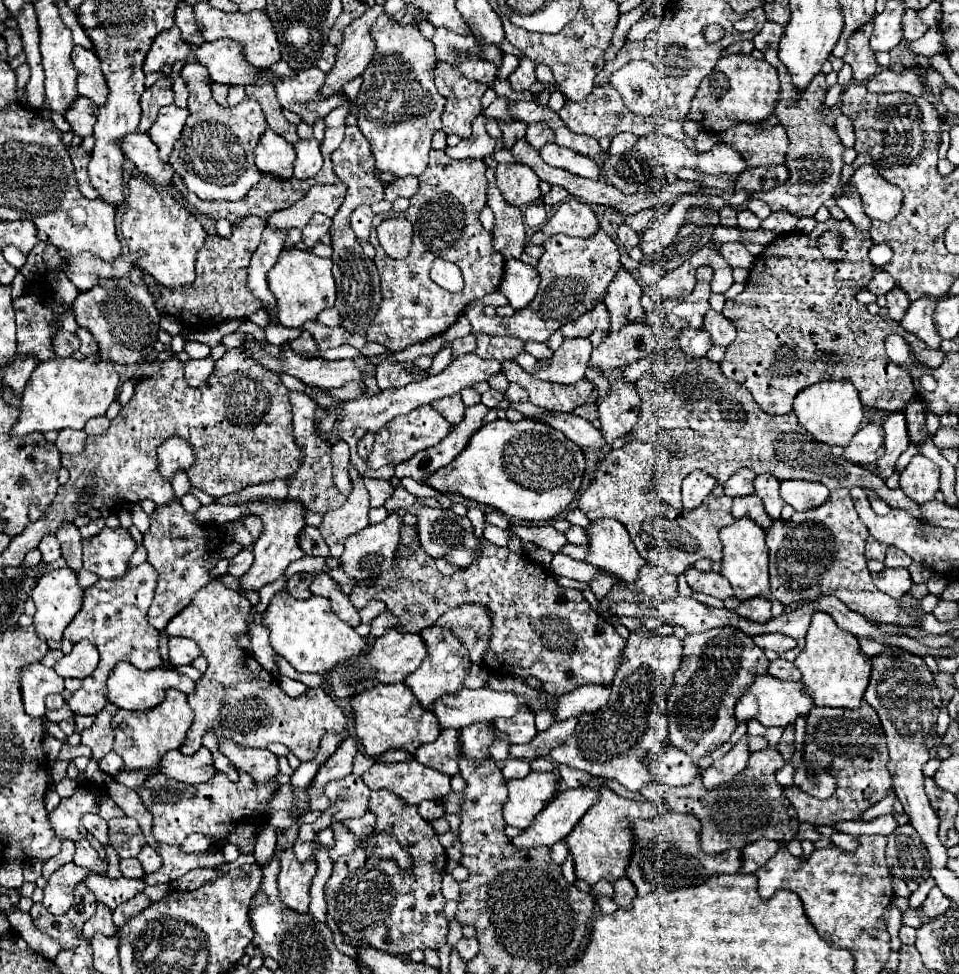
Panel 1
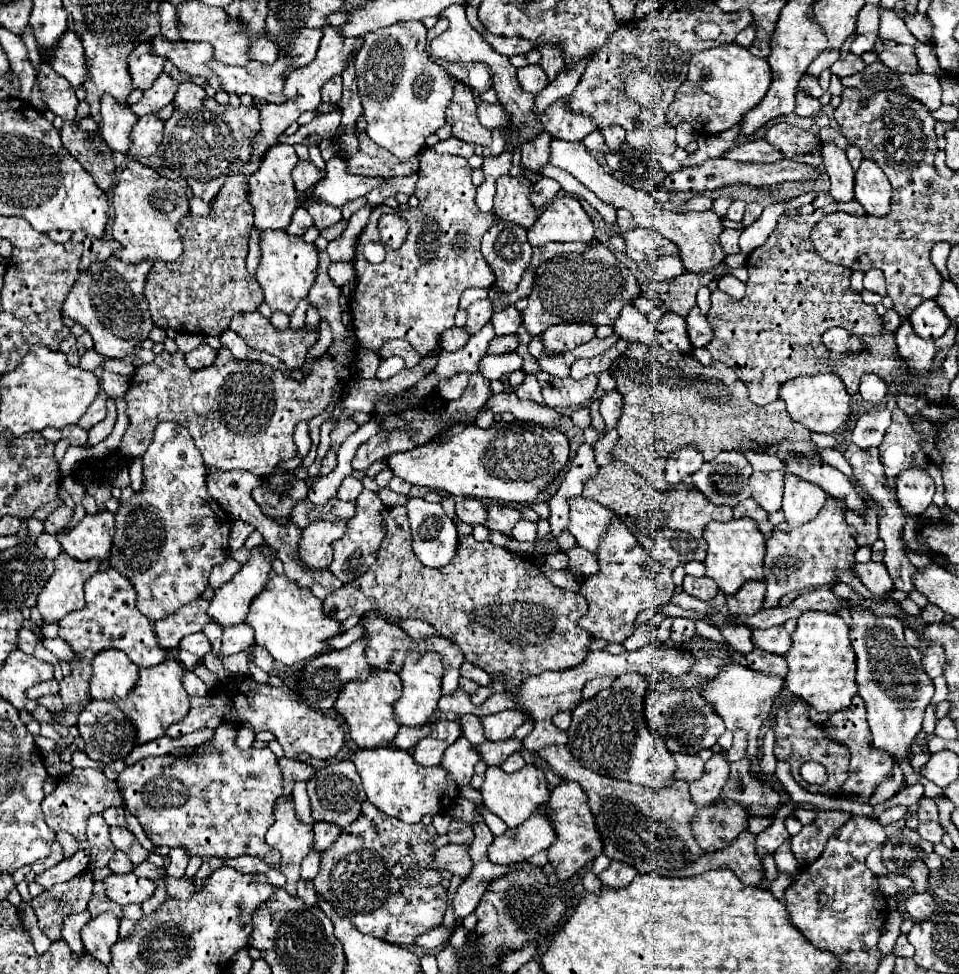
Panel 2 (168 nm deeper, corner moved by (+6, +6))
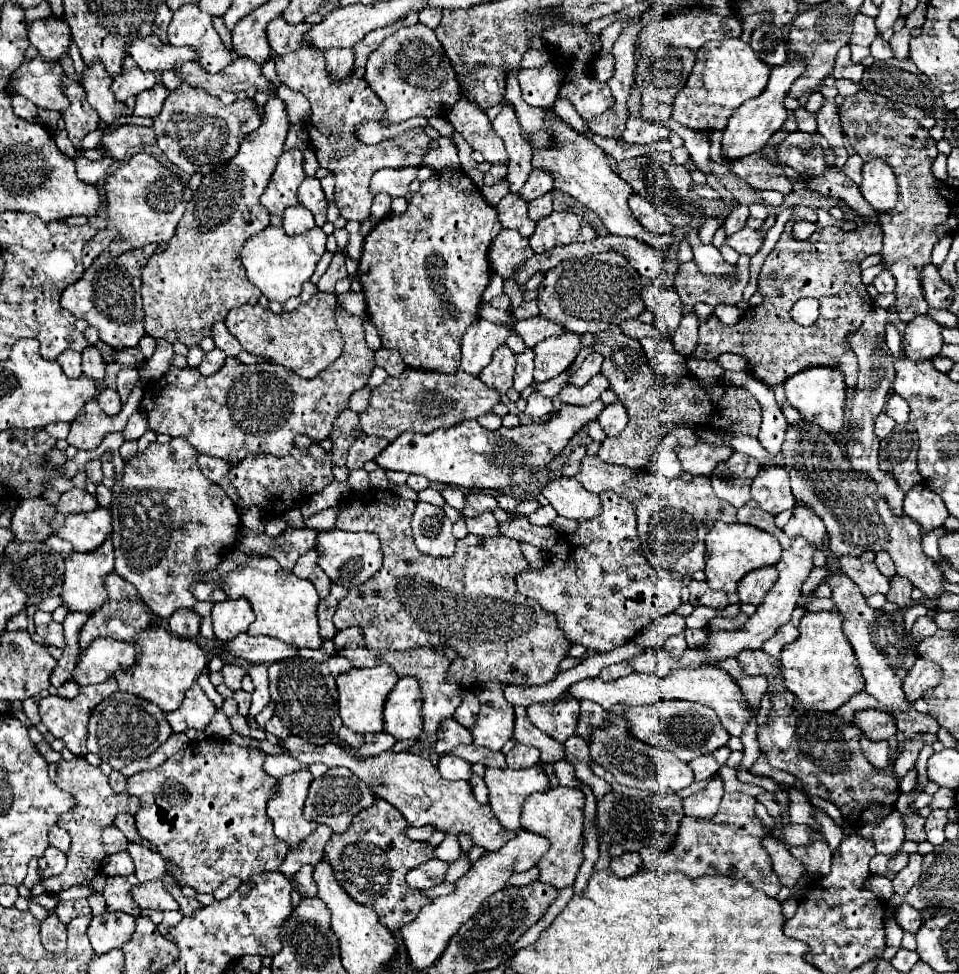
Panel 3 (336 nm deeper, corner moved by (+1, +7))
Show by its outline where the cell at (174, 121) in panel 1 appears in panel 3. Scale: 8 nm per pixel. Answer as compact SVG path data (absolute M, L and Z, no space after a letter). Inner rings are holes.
M123 124L115 128L113 132L105 134L101 138L101 146L107 148L107 154L115 160L129 160L129 156L145 152L155 146L155 130L145 128L145 126L133 126L133 124Z

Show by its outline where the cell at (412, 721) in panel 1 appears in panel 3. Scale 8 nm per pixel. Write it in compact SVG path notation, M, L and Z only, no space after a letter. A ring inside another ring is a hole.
M375 666L375 668L353 668L347 674L337 676L337 690L339 690L339 714L343 724L357 732L357 734L377 734L383 732L383 708L385 708L385 698L397 684L399 676L397 672L387 666Z

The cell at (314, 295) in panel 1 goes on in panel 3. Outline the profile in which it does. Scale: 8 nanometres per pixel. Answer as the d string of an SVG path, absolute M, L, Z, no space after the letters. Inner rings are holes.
M267 226L261 234L255 234L245 242L241 250L241 260L247 270L249 282L255 284L263 292L263 296L267 296L267 300L285 304L289 298L299 296L301 286L309 282L317 262L325 252L325 242L327 242L327 236L319 226L299 236L287 236L283 228Z

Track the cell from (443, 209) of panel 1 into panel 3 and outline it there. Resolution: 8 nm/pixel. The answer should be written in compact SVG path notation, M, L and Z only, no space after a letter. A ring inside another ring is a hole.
M447 170L447 172L433 174L433 178L429 178L425 184L421 184L421 190L409 200L409 206L407 206L407 210L403 214L395 214L395 212L389 214L387 218L383 218L371 230L371 234L367 234L365 244L363 244L363 254L361 254L359 270L357 270L359 282L363 286L365 302L367 302L367 318L377 328L383 346L385 348L397 348L409 368L433 370L433 372L455 372L455 370L459 370L459 360L461 360L461 334L469 328L469 324L473 320L477 320L477 306L481 302L481 294L483 294L483 290L491 282L491 266L489 266L489 258L487 258L489 246L491 246L493 238L497 236L497 232L501 228L503 226L499 222L497 210L483 200L481 190L471 182L471 178L463 170L457 170L457 172L455 170L451 170L451 172Z

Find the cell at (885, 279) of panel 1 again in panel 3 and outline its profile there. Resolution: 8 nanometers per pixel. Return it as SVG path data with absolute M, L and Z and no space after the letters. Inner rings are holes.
M883 270L883 272L873 280L873 286L875 286L877 292L881 292L881 294L893 292L893 290L895 290L895 278L893 278L893 274L889 274L887 270Z

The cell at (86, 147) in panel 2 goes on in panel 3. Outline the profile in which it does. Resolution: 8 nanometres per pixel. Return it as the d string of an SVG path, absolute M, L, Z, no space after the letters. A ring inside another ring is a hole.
M65 78L65 94L71 100L71 108L63 112L65 130L69 132L69 140L73 142L75 152L85 154L81 142L89 132L99 128L99 116L97 110L87 102L87 94L79 82Z

